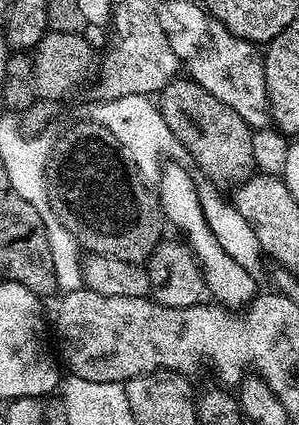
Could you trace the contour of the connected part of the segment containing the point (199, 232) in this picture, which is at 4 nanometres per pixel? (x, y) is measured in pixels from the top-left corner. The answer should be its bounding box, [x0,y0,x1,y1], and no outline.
[157,165,256,309]

